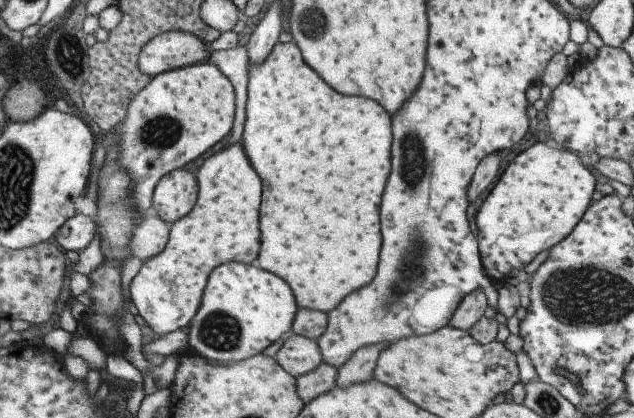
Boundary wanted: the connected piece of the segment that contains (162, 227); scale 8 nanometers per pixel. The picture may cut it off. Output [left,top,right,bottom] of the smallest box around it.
[128,213,169,260]

